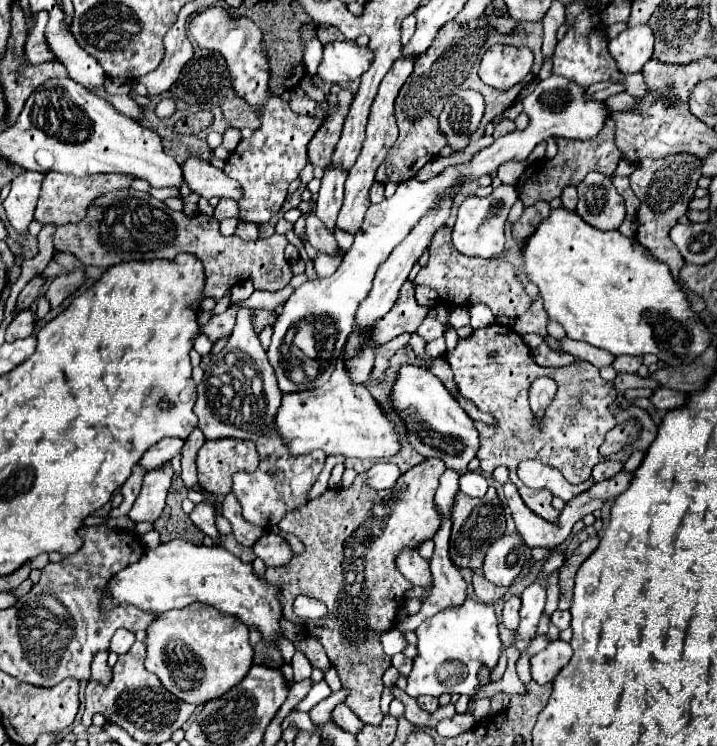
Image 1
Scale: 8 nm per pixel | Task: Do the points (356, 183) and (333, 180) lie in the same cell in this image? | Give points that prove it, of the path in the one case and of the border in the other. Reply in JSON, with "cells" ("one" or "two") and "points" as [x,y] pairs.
{"cells":"two","points":[[336,228],[338,213],[342,208],[345,195],[345,182],[347,179],[347,172]]}

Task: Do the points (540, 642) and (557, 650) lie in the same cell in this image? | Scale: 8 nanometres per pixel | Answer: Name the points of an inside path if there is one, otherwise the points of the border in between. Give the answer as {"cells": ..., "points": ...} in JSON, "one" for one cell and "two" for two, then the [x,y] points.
{"cells":"two","points":[[531,669],[531,657],[540,653],[540,651],[544,651],[544,649],[548,647],[548,643],[550,643],[550,641]]}

